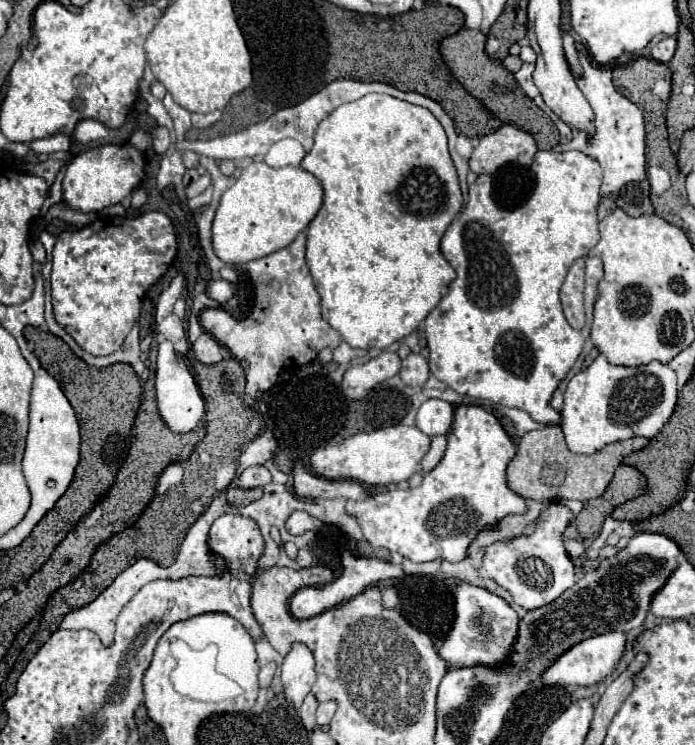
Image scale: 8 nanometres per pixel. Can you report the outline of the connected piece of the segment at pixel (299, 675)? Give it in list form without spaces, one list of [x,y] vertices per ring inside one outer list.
[[[293,642],[281,664],[281,678],[287,702],[299,708],[303,696],[311,692],[311,686],[315,682],[315,658],[305,644]]]

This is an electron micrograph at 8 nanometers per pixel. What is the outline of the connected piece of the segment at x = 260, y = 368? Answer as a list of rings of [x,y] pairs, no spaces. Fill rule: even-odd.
[[[303,232],[283,250],[247,262],[245,270],[257,292],[251,314],[243,320],[237,320],[227,310],[205,308],[199,314],[199,320],[201,326],[213,338],[225,344],[235,358],[247,362],[247,396],[255,398],[259,392],[267,392],[277,382],[279,372],[285,366],[303,366],[315,360],[323,348],[335,350],[341,342],[341,336],[321,316],[321,300],[305,264]]]

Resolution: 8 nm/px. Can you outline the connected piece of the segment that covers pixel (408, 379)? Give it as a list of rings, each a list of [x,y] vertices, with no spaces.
[[[409,354],[403,360],[399,376],[407,386],[423,386],[429,378],[429,364],[421,354]]]

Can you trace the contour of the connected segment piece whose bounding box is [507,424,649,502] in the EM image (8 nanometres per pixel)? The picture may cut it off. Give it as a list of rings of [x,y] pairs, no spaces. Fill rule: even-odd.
[[[557,424],[531,430],[521,438],[517,446],[517,454],[507,466],[507,484],[519,496],[539,500],[539,502],[567,500],[567,498],[587,502],[591,498],[599,498],[605,492],[607,484],[615,474],[615,468],[623,462],[623,458],[635,450],[645,448],[647,442],[649,442],[647,438],[633,436],[621,442],[613,442],[603,450],[585,456],[585,454],[575,454],[567,448],[561,426]]]

